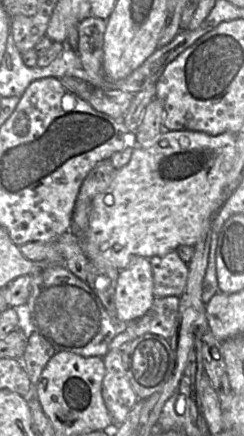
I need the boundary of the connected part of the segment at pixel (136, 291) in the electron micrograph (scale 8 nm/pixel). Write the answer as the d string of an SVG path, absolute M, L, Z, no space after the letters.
M136 257L126 269L120 270L115 292L119 321L127 323L146 314L155 298L153 283L150 260L146 257Z

